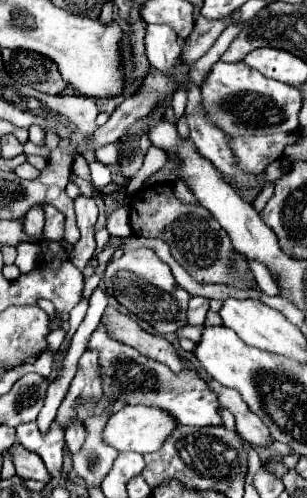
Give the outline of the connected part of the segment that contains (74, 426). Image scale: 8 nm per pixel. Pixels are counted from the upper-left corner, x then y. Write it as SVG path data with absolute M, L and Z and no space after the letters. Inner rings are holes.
M73 419L73 421L67 425L65 441L67 441L67 447L69 447L71 453L75 453L75 449L81 449L81 445L83 445L83 441L85 441L85 427L81 425L79 419Z

